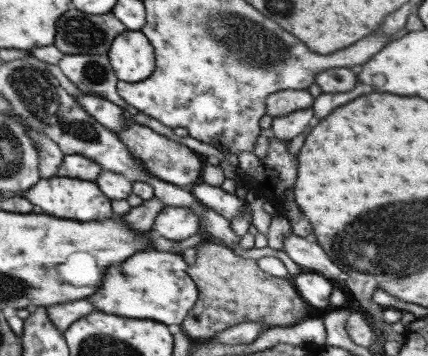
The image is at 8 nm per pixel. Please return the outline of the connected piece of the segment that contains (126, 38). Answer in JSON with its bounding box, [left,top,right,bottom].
[106,30,154,83]

